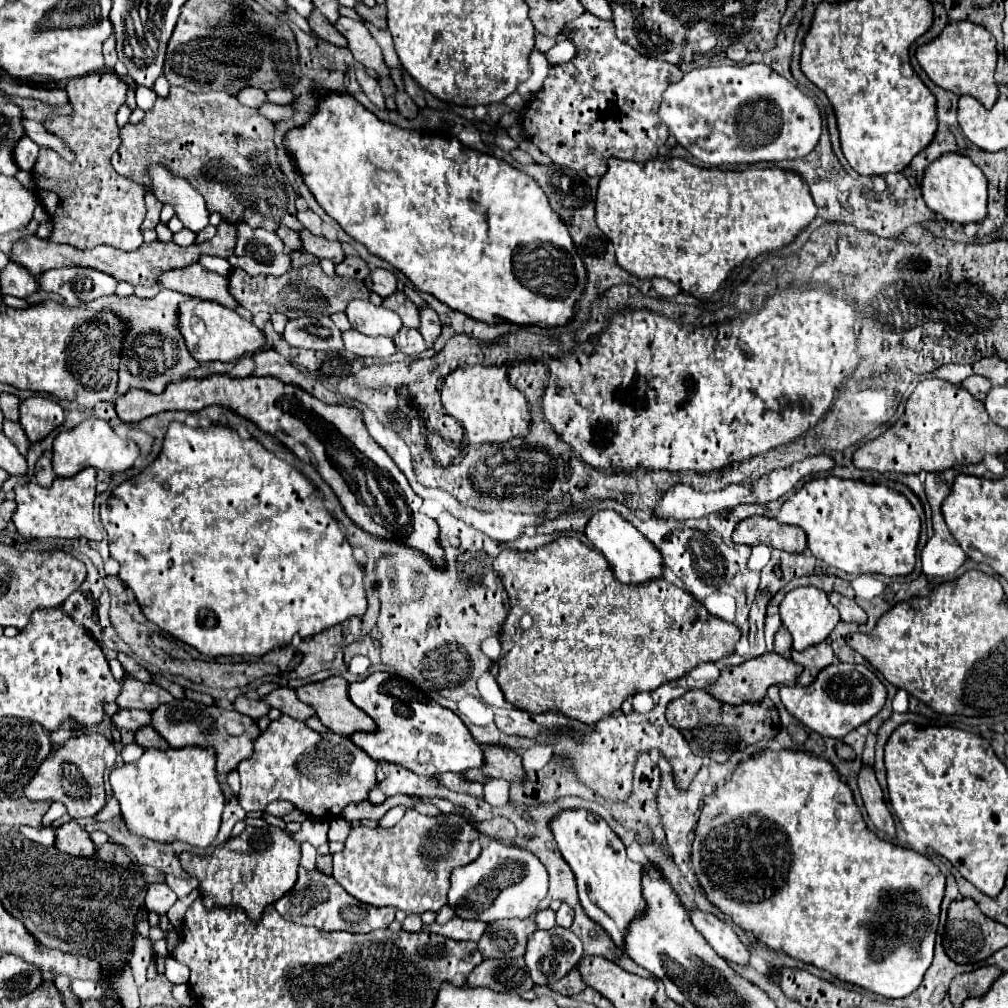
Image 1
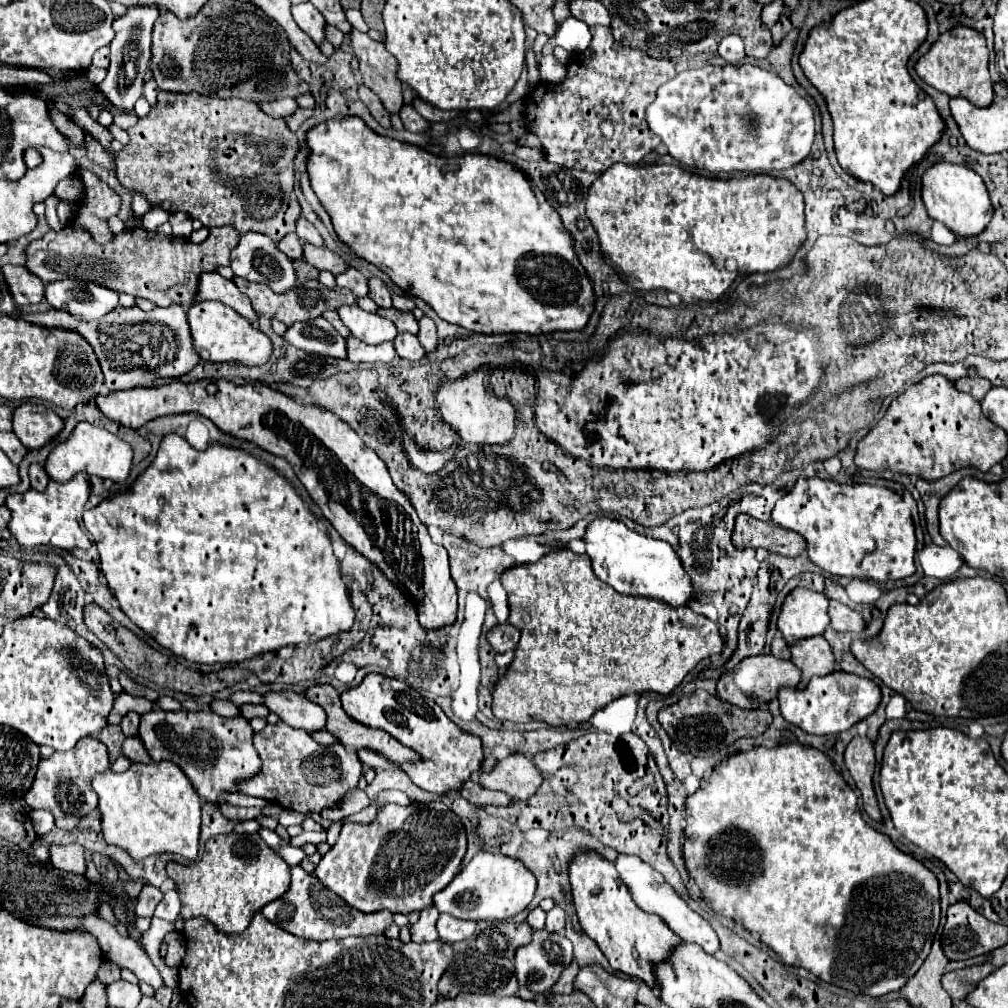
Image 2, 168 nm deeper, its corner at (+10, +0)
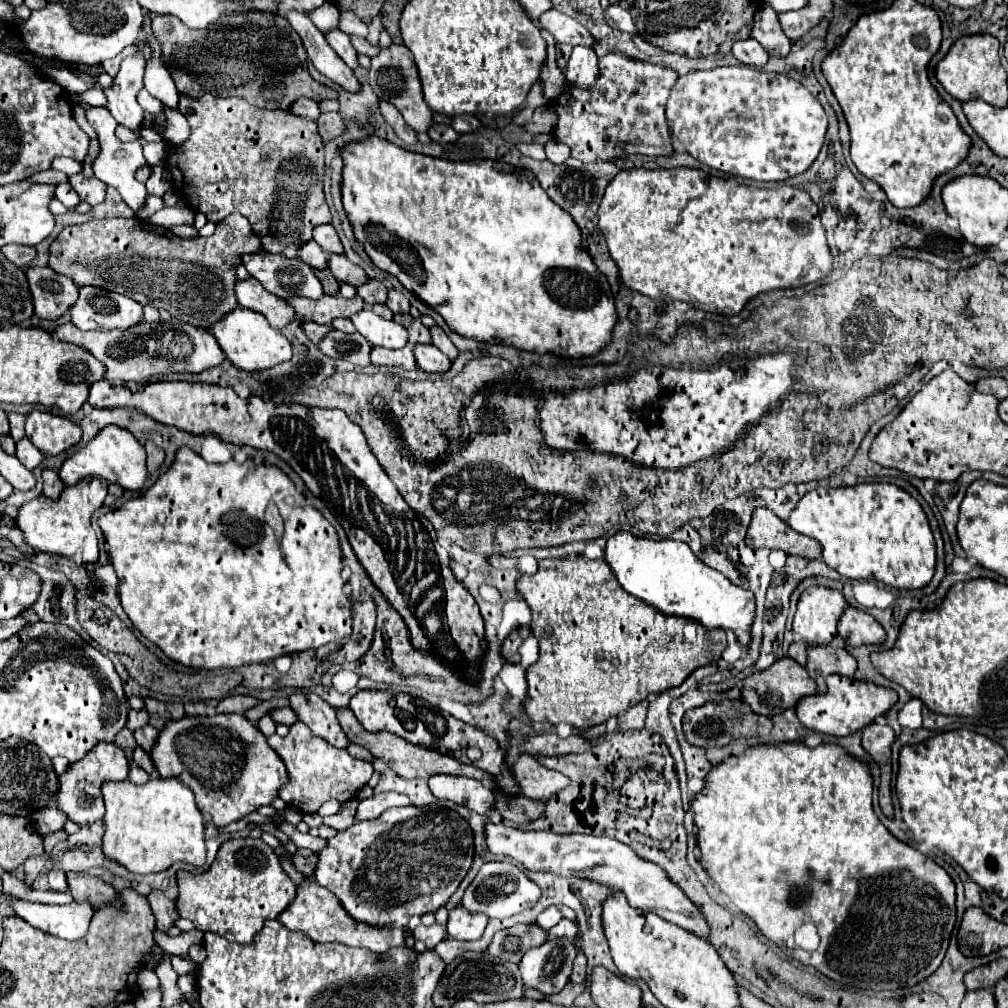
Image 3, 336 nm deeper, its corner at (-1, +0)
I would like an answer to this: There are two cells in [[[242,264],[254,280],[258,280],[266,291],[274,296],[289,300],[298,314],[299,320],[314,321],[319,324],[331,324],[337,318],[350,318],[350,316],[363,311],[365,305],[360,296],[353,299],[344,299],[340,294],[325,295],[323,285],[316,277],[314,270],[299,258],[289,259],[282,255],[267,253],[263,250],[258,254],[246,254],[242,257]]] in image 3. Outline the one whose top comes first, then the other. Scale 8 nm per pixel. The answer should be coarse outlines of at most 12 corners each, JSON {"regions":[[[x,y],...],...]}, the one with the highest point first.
{"regions":[[[263,250],[242,264],[266,291],[284,300],[317,300],[323,285],[299,258]],[[360,296],[291,297],[299,320],[331,324],[363,311]]]}

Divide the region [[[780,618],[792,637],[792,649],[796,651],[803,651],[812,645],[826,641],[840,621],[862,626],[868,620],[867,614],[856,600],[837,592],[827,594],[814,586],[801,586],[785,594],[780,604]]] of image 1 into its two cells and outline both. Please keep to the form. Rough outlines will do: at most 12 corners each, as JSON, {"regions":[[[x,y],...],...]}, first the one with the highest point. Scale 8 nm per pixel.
{"regions":[[[814,586],[785,594],[780,618],[803,651],[826,641],[840,622]],[[828,593],[840,621],[862,626],[867,614],[856,600]]]}

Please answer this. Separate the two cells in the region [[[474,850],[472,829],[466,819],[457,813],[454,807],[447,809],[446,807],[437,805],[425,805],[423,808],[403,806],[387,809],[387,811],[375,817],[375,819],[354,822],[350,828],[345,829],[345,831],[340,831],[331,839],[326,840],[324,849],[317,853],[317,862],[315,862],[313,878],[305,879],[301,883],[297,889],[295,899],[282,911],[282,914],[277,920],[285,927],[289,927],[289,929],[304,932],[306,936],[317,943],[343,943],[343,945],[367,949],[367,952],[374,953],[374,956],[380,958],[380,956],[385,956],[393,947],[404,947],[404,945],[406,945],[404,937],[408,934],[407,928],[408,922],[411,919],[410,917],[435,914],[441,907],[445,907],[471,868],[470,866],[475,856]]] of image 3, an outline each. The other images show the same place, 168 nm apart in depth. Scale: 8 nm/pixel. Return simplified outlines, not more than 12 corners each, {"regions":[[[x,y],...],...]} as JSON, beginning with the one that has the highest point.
{"regions":[[[391,808],[326,840],[312,881],[407,930],[475,856],[456,808]],[[305,879],[277,919],[317,943],[385,956],[408,930],[371,928]]]}

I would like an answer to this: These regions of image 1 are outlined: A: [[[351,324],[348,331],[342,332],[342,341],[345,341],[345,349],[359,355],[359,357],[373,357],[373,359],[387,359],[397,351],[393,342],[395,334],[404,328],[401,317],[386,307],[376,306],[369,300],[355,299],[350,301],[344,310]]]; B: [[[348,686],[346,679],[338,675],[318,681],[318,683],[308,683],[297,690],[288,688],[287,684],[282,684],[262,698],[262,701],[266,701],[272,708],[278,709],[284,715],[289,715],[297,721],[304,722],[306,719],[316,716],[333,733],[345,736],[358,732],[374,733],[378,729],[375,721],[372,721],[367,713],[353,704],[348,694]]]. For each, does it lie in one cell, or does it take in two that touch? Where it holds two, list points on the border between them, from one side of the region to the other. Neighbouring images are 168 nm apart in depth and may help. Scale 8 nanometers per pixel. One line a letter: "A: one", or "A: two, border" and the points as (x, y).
A: two, border (351, 328), (369, 336), (381, 335), (392, 338)
B: two, border (296, 690), (296, 694), (314, 710), (316, 715)

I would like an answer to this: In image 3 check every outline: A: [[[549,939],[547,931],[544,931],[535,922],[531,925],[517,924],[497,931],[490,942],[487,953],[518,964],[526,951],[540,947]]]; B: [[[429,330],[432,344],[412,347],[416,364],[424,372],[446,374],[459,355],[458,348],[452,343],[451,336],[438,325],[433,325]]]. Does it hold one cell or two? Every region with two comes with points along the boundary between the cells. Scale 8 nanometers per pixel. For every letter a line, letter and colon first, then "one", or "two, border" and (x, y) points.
A: one
B: two, border (432, 344), (442, 353), (451, 362)

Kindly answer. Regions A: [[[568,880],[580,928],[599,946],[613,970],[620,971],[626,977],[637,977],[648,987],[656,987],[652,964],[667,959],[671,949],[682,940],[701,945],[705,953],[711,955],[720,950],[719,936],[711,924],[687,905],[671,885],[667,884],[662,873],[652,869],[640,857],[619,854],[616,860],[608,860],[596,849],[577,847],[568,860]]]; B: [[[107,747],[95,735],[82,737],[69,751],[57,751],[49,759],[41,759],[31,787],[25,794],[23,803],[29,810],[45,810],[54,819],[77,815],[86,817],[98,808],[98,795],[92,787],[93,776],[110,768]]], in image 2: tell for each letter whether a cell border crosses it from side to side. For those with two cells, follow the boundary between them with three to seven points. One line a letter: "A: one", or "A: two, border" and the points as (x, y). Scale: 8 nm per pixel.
A: two, border (614, 860), (618, 876), (630, 890), (632, 900), (645, 912), (657, 915), (682, 939)
B: one

